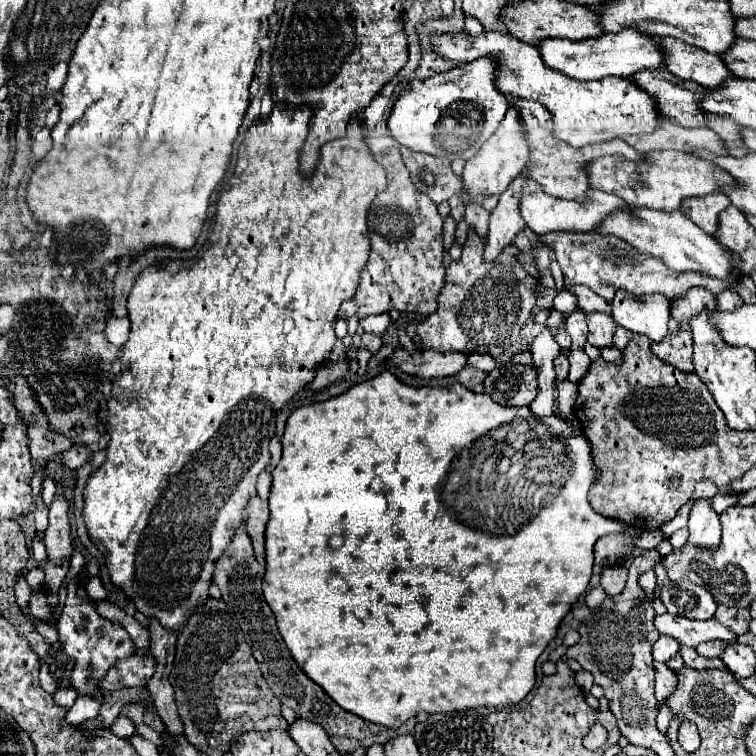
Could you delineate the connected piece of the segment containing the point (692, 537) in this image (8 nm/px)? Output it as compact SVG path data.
M697 500L691 510L689 544L699 548L717 548L721 544L719 514L709 506L709 500Z

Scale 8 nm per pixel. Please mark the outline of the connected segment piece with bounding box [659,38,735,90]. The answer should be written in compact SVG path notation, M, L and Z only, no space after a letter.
M659 38L665 48L665 66L683 80L703 84L705 88L721 88L725 80L735 78L721 56L713 56L701 48L693 48L683 40Z

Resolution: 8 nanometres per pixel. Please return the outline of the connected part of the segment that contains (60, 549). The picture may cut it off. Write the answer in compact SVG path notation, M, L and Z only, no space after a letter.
M57 484L57 492L49 508L49 526L45 532L45 546L47 546L49 560L61 560L61 556L71 558L69 502L65 498L65 488L61 484Z

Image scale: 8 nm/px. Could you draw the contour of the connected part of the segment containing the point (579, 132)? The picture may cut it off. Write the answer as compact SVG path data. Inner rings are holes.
M483 32L479 36L455 34L455 36L431 36L437 52L449 60L471 62L483 54L495 54L499 58L497 86L501 92L509 92L517 98L535 100L543 104L553 114L555 136L571 146L587 146L597 142L607 142L623 136L651 134L661 124L657 120L657 102L643 88L623 76L605 76L601 80L573 80L561 72L545 68L543 60L535 56L535 48L527 42L517 40L511 34Z

